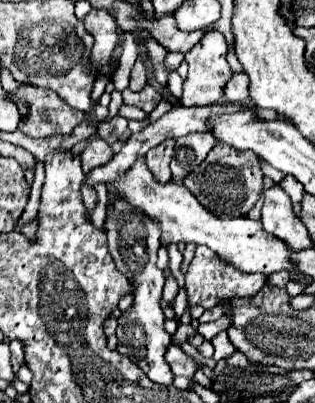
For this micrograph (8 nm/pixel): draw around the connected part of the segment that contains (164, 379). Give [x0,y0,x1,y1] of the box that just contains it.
[107,200,173,386]

